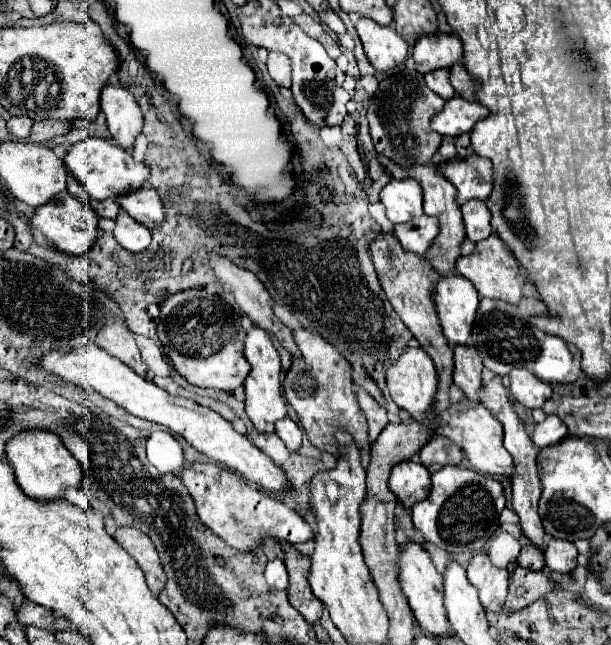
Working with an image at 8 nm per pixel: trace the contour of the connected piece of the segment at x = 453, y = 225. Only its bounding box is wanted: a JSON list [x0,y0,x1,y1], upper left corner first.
[379,156,465,276]

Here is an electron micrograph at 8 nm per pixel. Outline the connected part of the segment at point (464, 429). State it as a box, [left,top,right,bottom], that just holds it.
[449,400,515,478]

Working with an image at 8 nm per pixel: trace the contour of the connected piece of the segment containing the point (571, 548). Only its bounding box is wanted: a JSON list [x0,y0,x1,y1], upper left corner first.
[545,538,577,574]

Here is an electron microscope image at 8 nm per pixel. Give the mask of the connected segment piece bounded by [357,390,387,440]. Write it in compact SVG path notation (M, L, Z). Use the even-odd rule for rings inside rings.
M359 390L357 392L357 398L359 398L359 406L361 410L365 412L367 416L367 424L369 424L369 438L375 440L381 430L387 426L387 410L383 406L379 406L365 390Z

